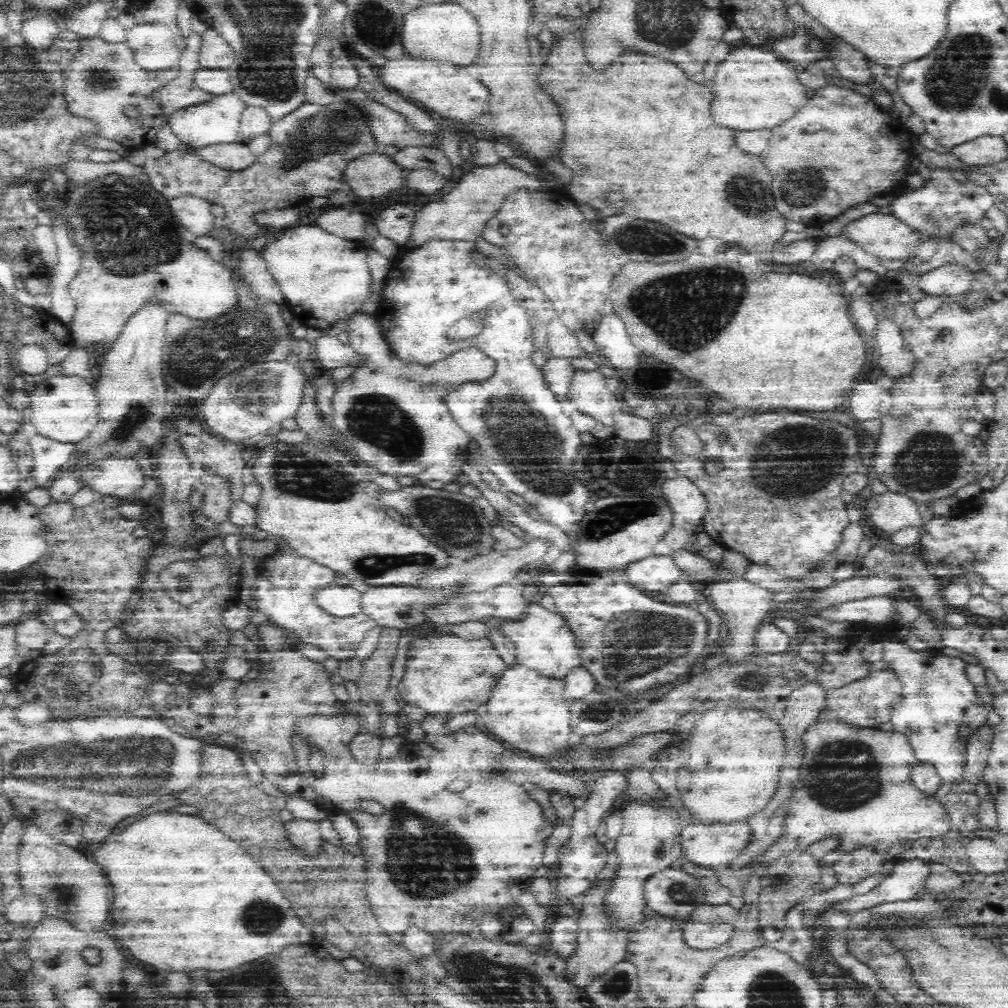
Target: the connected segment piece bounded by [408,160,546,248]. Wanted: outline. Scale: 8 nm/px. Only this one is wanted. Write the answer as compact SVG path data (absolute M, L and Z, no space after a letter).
M503 160L491 166L474 167L460 178L460 182L451 184L452 190L442 198L417 209L408 243L410 247L417 248L434 238L475 242L482 237L487 222L496 216L510 193L520 189L539 191L546 185L543 180L532 178Z

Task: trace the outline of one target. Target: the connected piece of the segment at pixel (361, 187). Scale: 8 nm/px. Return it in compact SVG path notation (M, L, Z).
M385 151L356 156L345 169L345 181L353 198L378 198L403 186L402 168Z

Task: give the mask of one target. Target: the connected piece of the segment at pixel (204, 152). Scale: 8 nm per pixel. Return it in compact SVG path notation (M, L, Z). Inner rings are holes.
M222 144L194 151L202 160L230 172L242 172L250 168L256 155L246 144Z

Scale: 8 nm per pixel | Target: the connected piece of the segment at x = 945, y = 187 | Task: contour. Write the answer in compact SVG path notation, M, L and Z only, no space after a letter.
M948 169L934 170L922 187L895 197L890 204L891 214L918 230L926 240L936 235L950 239L962 220L980 223L986 211L996 206L996 196L981 184L969 180L959 183L951 175Z

